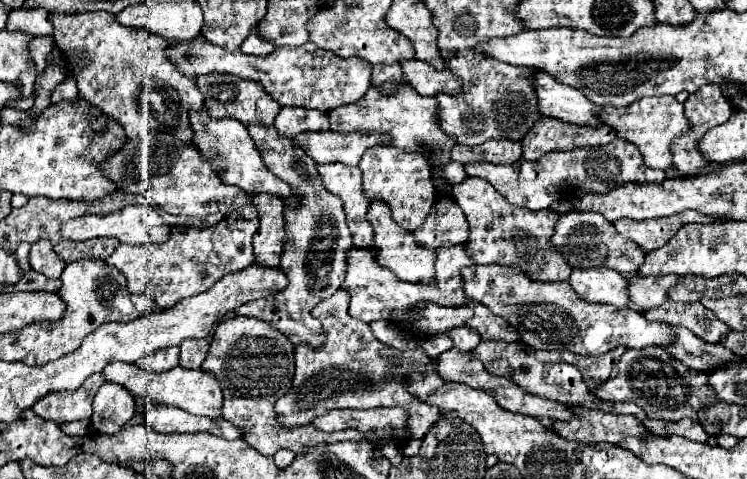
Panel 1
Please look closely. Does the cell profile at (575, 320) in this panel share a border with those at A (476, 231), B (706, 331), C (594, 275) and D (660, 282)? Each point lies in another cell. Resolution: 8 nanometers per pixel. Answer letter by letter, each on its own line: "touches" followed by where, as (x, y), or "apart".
A: touches (521, 270)
B: touches (653, 320)
C: touches (592, 301)
D: touches (635, 307)

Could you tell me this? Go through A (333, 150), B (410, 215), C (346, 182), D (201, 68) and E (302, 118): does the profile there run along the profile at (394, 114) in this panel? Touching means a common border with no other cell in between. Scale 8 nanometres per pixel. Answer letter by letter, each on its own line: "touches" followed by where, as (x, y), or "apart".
A: touches (357, 132)
B: touches (413, 151)
C: apart
D: touches (350, 103)
E: touches (328, 120)

